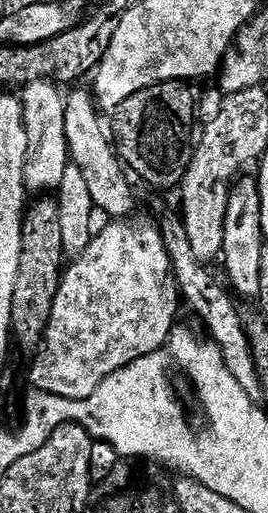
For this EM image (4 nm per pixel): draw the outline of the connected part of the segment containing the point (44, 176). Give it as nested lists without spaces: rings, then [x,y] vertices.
[[[34,80],[23,88],[21,98],[25,107],[25,123],[33,131],[35,143],[25,175],[27,190],[48,193],[57,190],[66,167],[71,163],[66,135],[66,97],[53,80]]]

